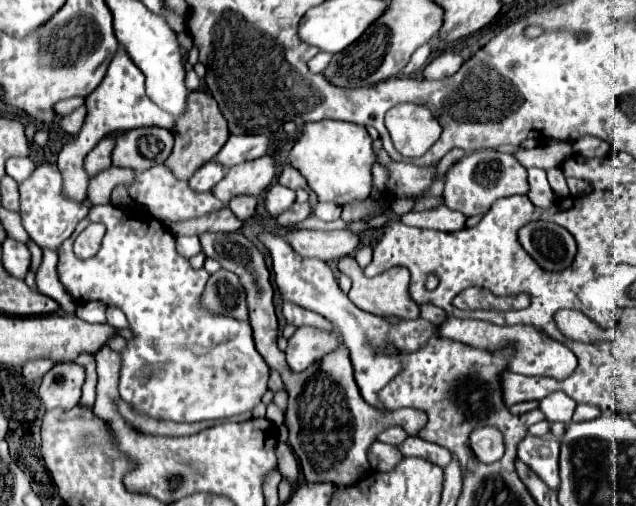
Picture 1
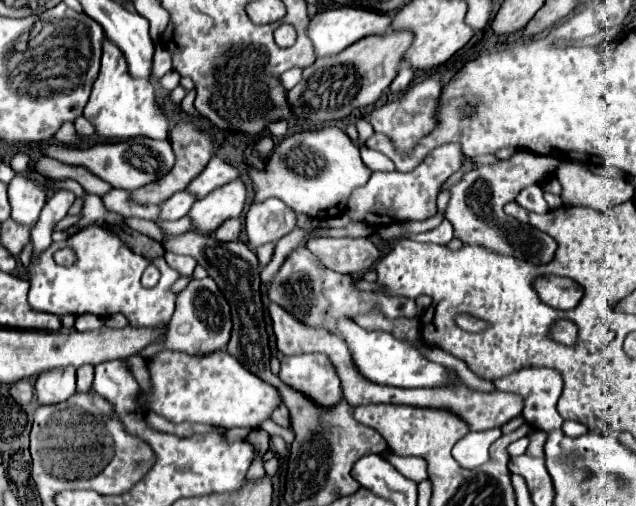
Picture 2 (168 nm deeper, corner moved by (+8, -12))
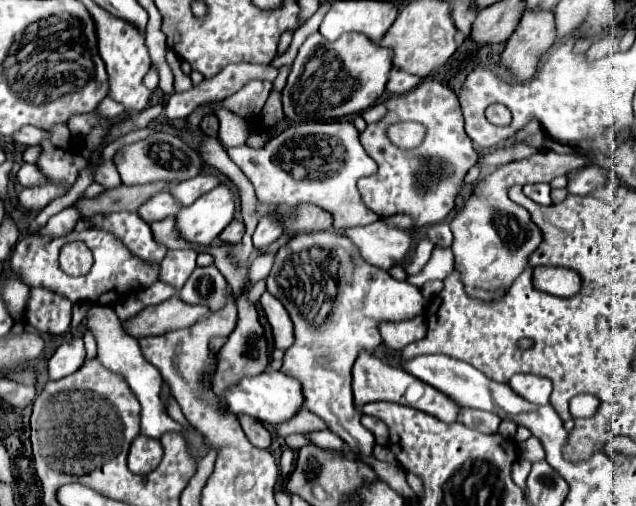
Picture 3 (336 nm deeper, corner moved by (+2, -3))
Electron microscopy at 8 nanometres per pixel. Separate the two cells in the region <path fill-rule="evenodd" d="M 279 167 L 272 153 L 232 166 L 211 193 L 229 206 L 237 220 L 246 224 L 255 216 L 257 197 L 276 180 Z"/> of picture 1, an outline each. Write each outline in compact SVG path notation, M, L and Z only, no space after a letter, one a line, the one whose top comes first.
M272 153L243 162L227 169L211 193L225 205L235 196L258 197L276 180L278 170Z
M235 196L227 206L229 206L237 220L246 224L252 222L255 216L256 205L257 197L255 196Z

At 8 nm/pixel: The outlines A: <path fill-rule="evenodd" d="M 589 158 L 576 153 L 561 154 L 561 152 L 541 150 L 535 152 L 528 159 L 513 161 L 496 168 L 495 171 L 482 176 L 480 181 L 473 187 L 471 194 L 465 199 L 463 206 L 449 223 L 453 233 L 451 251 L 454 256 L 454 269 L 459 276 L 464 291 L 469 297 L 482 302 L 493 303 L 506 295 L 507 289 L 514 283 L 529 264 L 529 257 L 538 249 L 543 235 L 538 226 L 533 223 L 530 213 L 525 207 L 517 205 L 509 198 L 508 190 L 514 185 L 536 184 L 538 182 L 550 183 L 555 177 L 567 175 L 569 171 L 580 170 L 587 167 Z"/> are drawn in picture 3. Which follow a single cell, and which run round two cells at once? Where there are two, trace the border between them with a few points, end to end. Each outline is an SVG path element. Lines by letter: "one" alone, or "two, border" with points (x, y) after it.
A: one

